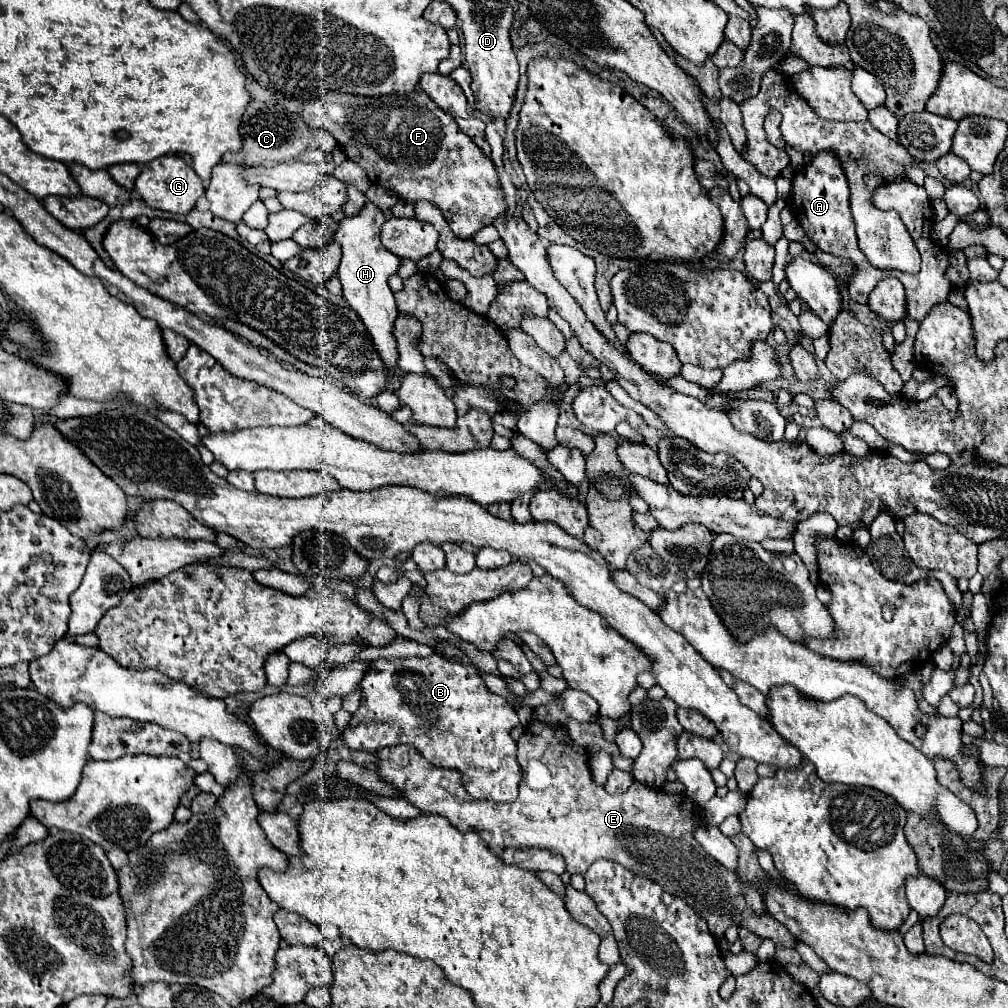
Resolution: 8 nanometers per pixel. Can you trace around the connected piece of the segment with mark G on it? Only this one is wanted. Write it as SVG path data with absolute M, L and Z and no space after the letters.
M162 156L142 166L142 172L136 180L136 192L150 208L166 210L172 214L188 214L196 200L204 194L204 184L192 166L186 164L180 156Z

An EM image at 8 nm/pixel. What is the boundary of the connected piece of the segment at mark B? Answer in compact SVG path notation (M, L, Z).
M438 652L430 658L378 658L368 664L360 688L360 706L348 728L342 732L342 738L350 750L374 754L382 748L412 744L432 764L458 770L462 774L462 784L472 798L492 798L494 802L516 800L522 770L516 760L516 742L512 740L510 730L518 726L518 714L510 702L486 688L476 668L444 660L444 656Z

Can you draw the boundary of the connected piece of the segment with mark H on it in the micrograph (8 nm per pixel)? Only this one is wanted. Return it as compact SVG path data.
M368 202L360 214L340 220L340 228L332 236L332 240L336 240L342 246L338 278L344 288L344 300L364 322L366 332L370 334L386 372L392 376L392 380L386 384L386 390L396 392L400 388L400 380L396 376L398 346L396 346L396 338L394 338L392 330L394 330L394 320L398 318L398 308L396 308L394 292L388 286L388 278L398 272L400 258L396 258L396 254L386 250L384 244L380 242L380 226L384 222L386 222L386 216L380 212L380 208L374 206L372 202Z

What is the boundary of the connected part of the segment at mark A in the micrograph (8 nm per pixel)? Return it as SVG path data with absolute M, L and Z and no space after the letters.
M820 150L820 154L816 154L816 158L810 164L800 166L794 172L794 178L792 178L792 214L800 222L800 226L806 230L806 236L810 242L814 242L820 250L854 264L856 272L848 276L846 288L848 288L848 294L852 300L866 304L868 294L874 290L876 282L880 282L880 278L886 278L890 274L886 270L874 268L868 262L868 258L862 254L862 250L858 248L856 226L854 226L852 214L850 214L848 178L844 174L840 158L832 150Z

